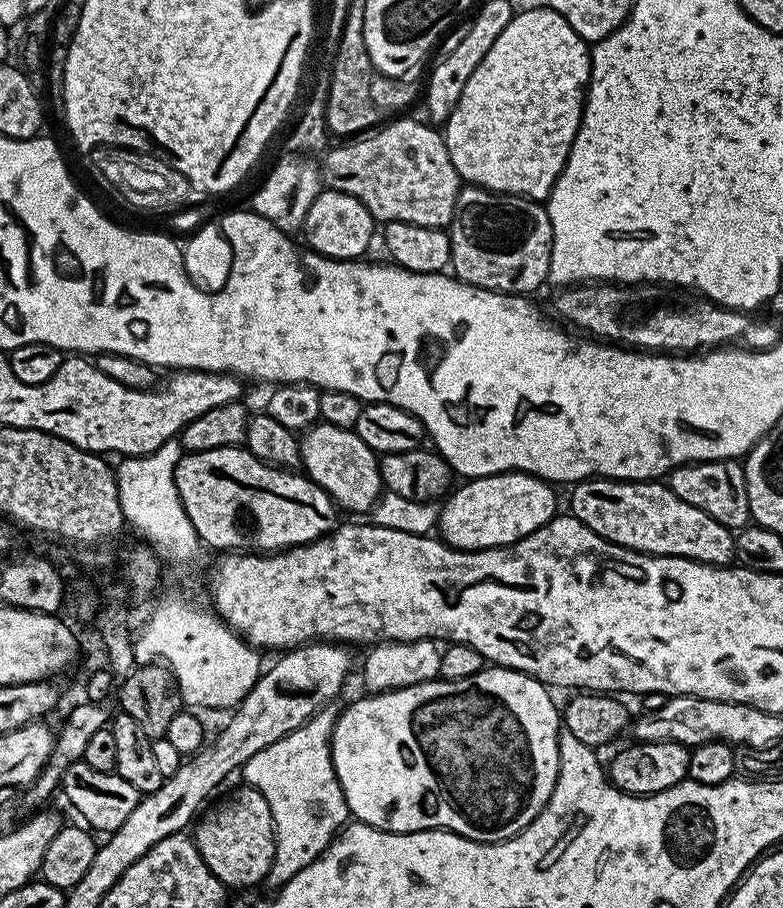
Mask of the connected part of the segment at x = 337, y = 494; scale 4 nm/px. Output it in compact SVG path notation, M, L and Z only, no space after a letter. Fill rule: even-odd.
M323 422L317 423L307 429L300 440L300 463L308 479L313 480L322 490L326 490L328 497L336 503L337 509L344 511L345 508L348 512L368 514L382 495L384 483L380 477L380 462L377 453L372 452L370 446L366 446L366 442L362 442L362 438L356 436L355 431L330 426Z

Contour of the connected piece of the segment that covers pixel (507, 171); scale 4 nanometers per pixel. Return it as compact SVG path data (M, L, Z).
M547 6L517 11L510 26L494 38L494 46L490 46L486 58L478 62L478 70L470 74L470 82L466 82L462 98L458 98L458 106L454 106L450 118L442 124L446 150L461 181L478 188L489 188L491 192L505 192L508 196L547 201L574 146L591 78L589 45L562 14Z

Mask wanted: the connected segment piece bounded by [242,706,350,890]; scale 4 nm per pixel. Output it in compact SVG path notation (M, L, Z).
M325 706L316 711L304 724L292 733L278 738L273 745L259 750L249 761L246 761L242 775L249 787L257 789L268 801L276 833L274 860L265 878L265 887L279 890L299 870L305 869L328 848L340 829L349 821L350 813L345 802L345 794L338 782L338 774L332 761L332 735L336 729L337 709Z

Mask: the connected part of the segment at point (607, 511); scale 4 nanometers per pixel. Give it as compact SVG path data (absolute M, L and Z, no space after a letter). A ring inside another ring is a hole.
M593 478L580 481L571 492L571 515L576 516L578 522L590 526L594 534L606 538L611 544L630 548L633 552L643 552L649 556L677 556L713 566L728 566L736 560L736 538L733 529L722 526L722 522L714 522L714 518L710 518L706 510L698 510L698 506L682 502L678 494L668 489L667 483Z

